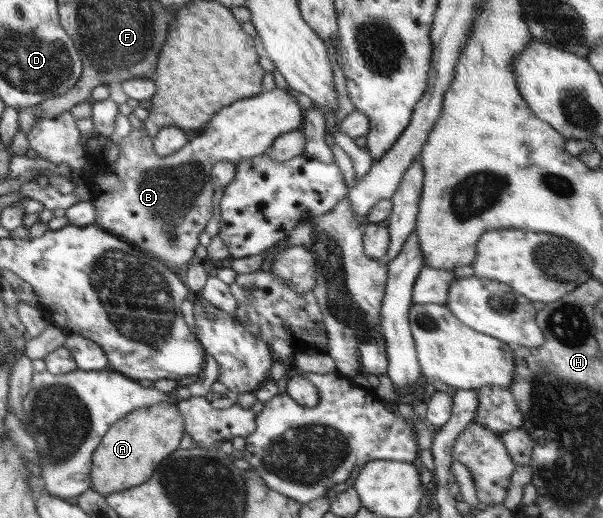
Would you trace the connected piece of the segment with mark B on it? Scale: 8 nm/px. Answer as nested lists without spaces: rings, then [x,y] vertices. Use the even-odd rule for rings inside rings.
[[[264,89],[255,97],[235,101],[218,110],[197,137],[188,140],[183,148],[167,156],[160,156],[154,152],[152,139],[145,128],[132,128],[130,134],[118,139],[120,154],[116,161],[108,161],[106,155],[99,156],[98,153],[88,152],[88,144],[84,142],[82,132],[76,127],[69,111],[50,119],[40,120],[32,126],[27,138],[29,147],[36,151],[38,158],[46,158],[54,165],[66,163],[71,173],[80,173],[80,185],[91,186],[90,202],[94,205],[95,224],[98,227],[107,233],[119,235],[130,245],[138,247],[140,251],[152,255],[154,259],[173,269],[186,265],[190,259],[196,257],[198,237],[206,229],[206,223],[214,213],[212,196],[215,188],[209,186],[213,165],[218,162],[236,163],[267,152],[282,132],[294,131],[303,125],[303,112],[296,99],[286,90]]]

